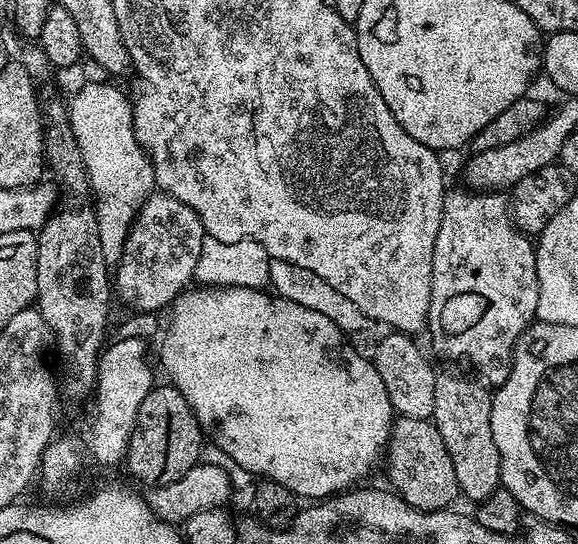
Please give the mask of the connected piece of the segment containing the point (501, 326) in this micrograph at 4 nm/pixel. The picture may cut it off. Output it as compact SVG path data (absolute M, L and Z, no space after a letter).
M447 190L442 204L440 233L436 233L436 245L432 253L428 332L430 331L430 343L440 358L458 359L463 355L471 367L469 370L479 371L474 373L481 376L491 388L497 389L510 372L514 345L526 332L526 328L535 322L538 314L535 244L515 227L505 194L497 191L461 190Z

